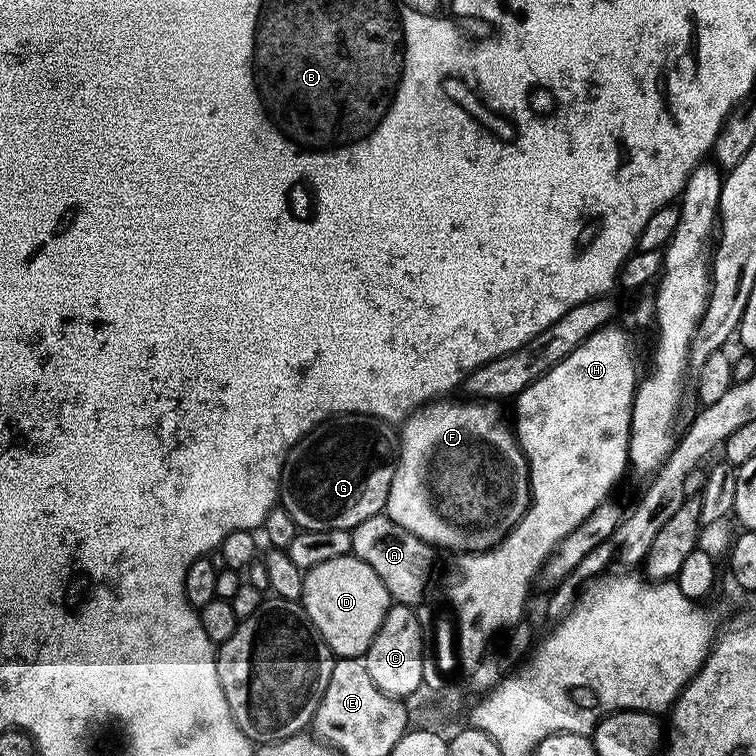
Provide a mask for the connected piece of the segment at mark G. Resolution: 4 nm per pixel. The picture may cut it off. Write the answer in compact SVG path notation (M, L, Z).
M345 414L324 421L323 424L316 425L307 436L296 443L292 451L288 453L288 459L284 462L284 473L280 475L280 491L278 493L279 503L294 518L297 529L300 530L342 530L353 529L358 526L358 522L366 522L366 518L374 518L381 515L388 507L388 495L390 486L394 482L396 473L396 462L398 459L398 432L389 421L379 420L377 416L357 416L355 414Z

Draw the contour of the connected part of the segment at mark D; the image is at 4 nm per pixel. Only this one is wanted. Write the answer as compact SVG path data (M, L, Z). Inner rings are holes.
M351 554L342 558L330 558L330 562L322 562L318 566L304 572L304 595L302 597L304 610L312 619L312 624L320 632L328 648L336 658L360 658L368 651L370 642L378 634L382 622L390 607L390 597L382 578L366 566L358 557Z

